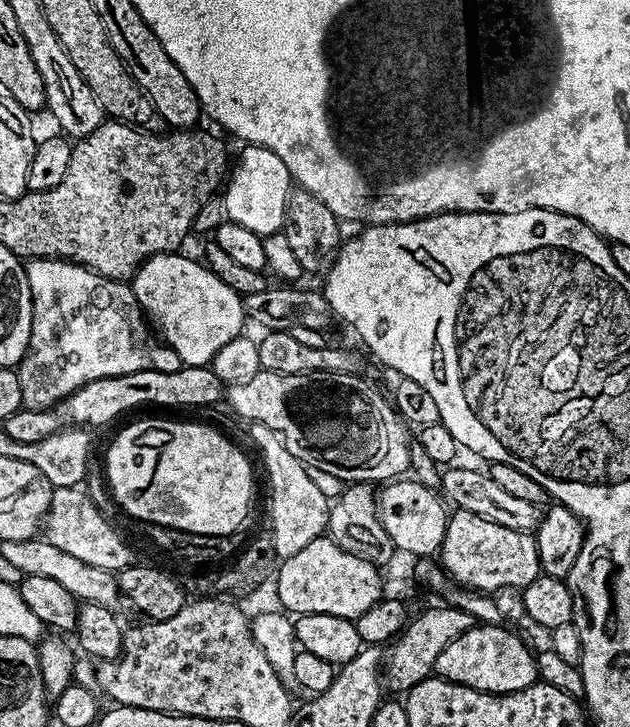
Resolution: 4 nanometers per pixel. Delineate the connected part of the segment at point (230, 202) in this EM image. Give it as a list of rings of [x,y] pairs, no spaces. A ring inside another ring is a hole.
[[[250,144],[241,149],[240,161],[237,164],[235,161],[223,189],[225,192],[222,192],[226,217],[231,223],[246,226],[246,230],[254,230],[254,234],[259,236],[272,235],[285,227],[286,202],[294,181],[288,175],[286,162],[282,162],[274,150],[266,150],[260,144]]]

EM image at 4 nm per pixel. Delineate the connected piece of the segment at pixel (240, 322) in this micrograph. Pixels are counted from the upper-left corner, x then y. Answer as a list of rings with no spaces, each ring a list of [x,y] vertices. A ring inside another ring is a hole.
[[[160,253],[144,260],[130,287],[151,327],[175,350],[181,363],[205,367],[222,346],[243,333],[246,325],[243,297],[226,286],[206,264],[181,254]]]

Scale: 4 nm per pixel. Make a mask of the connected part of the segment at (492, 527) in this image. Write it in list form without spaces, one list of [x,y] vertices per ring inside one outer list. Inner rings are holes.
[[[461,508],[448,516],[448,524],[442,530],[439,555],[439,563],[457,585],[485,594],[496,594],[499,588],[508,587],[522,590],[542,574],[536,537],[532,532],[498,526],[498,522],[490,522]]]

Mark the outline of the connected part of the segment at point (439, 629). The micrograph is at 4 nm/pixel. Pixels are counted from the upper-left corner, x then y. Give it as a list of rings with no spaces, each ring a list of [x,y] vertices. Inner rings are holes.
[[[445,604],[442,608],[428,608],[420,617],[409,619],[403,632],[387,645],[382,656],[382,680],[390,693],[406,694],[418,682],[428,679],[436,670],[438,654],[446,650],[446,646],[461,637],[466,630],[475,627],[476,621],[472,614],[461,608]],[[388,651],[388,652],[387,652]]]

